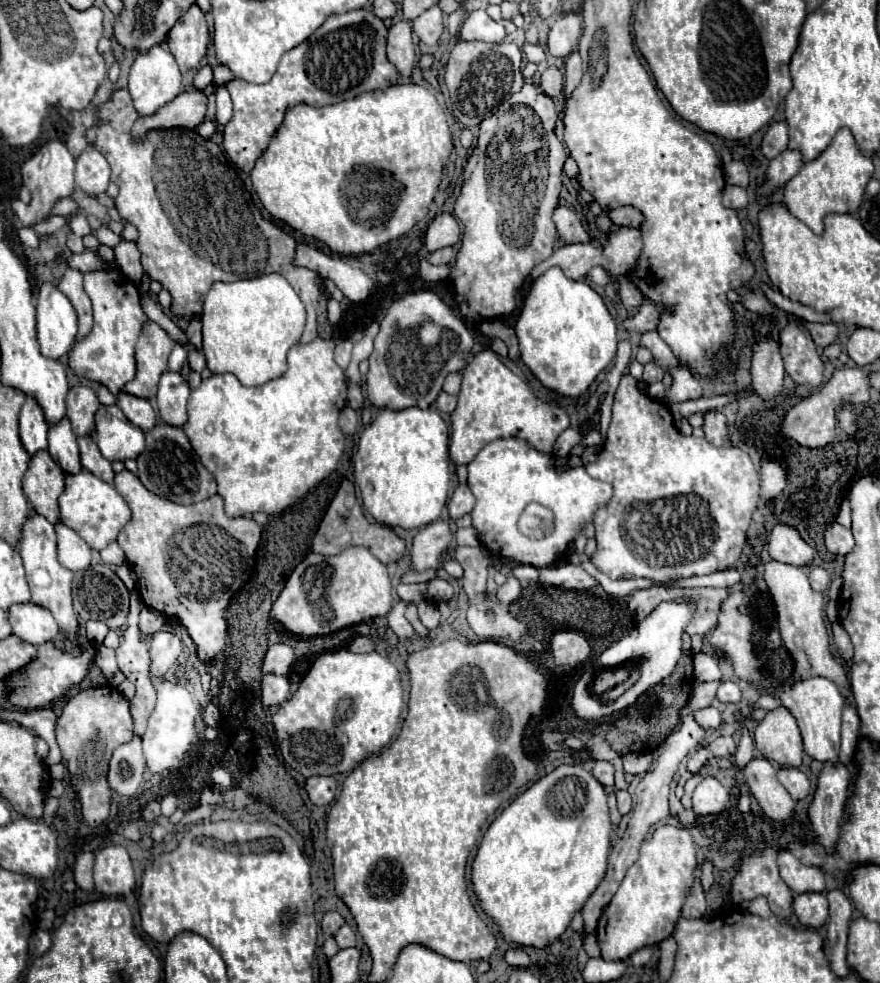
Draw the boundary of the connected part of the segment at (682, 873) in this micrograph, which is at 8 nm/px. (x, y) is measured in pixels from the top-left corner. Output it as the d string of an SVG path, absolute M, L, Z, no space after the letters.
M663 825L653 833L651 839L643 841L639 859L629 867L621 887L597 923L595 933L605 961L623 961L633 951L661 943L673 933L681 907L689 895L695 867L697 847L685 829Z

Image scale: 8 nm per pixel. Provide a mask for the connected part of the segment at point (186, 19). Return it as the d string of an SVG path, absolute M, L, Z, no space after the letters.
M193 3L169 31L169 49L183 73L201 67L201 59L207 53L207 43L209 29L205 13L197 3Z

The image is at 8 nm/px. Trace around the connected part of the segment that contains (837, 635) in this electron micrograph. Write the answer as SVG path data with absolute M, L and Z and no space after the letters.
M833 623L831 627L833 627L833 645L835 645L839 657L849 661L853 657L853 645L851 645L851 639L849 639L847 631L839 623Z

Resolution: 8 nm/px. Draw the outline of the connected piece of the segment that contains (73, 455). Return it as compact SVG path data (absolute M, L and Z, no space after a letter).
M67 417L49 427L49 453L63 471L77 473L81 469L77 437L73 435Z

